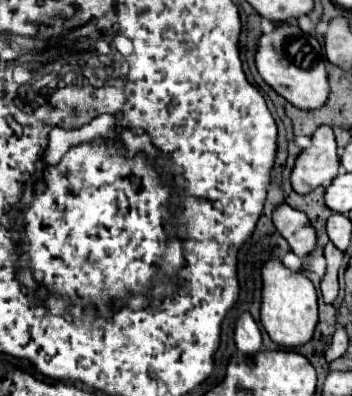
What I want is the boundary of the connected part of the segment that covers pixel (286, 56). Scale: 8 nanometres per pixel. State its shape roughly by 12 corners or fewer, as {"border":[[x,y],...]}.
{"border":[[295,23],[263,33],[255,65],[299,109],[327,99],[325,53]]}

